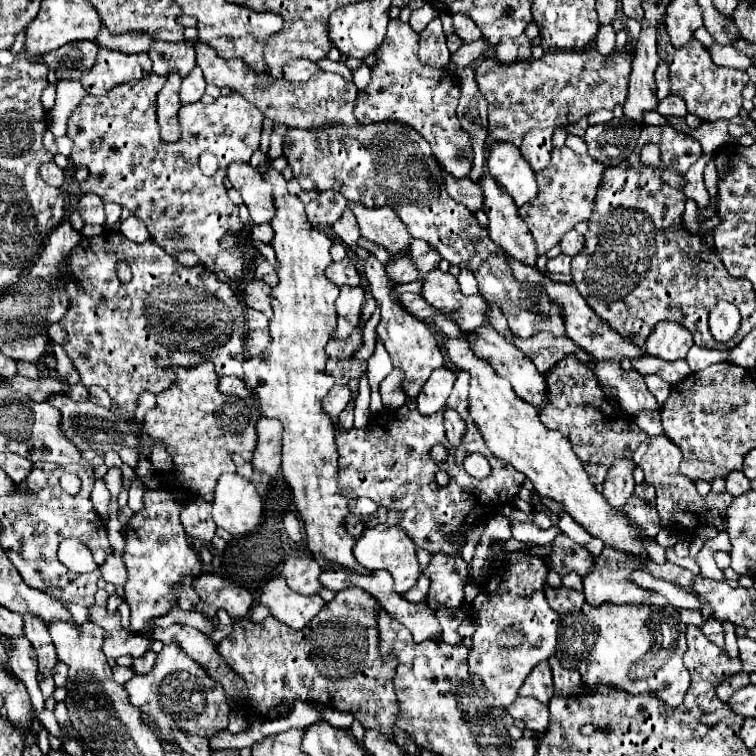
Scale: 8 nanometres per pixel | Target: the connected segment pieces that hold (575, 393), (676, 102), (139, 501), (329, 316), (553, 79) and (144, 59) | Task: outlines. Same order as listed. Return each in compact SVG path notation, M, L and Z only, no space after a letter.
M565 359L565 363L553 367L547 373L547 385L549 405L541 411L541 423L547 429L561 431L571 441L573 451L589 473L591 483L601 489L609 465L619 457L631 457L639 443L647 439L647 433L623 415L619 415L621 427L613 427L613 405L603 397L601 387L593 379L593 375L589 375L589 371L585 371L585 367L581 367L579 363L573 363L573 359Z
M671 95L671 97L663 99L663 101L659 103L657 111L659 111L661 115L671 115L671 117L681 117L681 119L687 115L685 103L681 103L681 97L677 97L677 95Z
M133 478L130 481L130 488L128 490L128 507L136 513L143 508L143 482L139 478Z
M269 167L269 173L263 175L273 185L273 199L277 207L277 215L271 219L271 227L275 229L275 239L273 239L273 249L279 259L279 285L273 287L273 319L269 323L273 343L269 351L261 357L251 357L245 360L245 377L243 383L249 391L253 391L259 397L261 413L269 419L279 419L283 423L283 437L281 437L281 457L283 457L283 479L291 489L295 509L299 517L305 523L305 533L307 533L307 545L309 551L313 553L313 559L323 567L331 569L333 565L341 565L348 570L356 573L369 575L371 572L355 561L353 557L353 545L355 539L347 533L345 521L351 515L349 511L349 497L341 493L339 483L337 483L337 447L335 447L335 435L333 435L333 423L329 415L323 411L321 401L327 395L327 391L335 385L335 379L327 375L325 363L327 363L327 353L325 345L331 339L331 333L337 325L337 311L335 311L335 299L339 295L339 287L331 283L325 277L327 265L333 261L331 259L331 241L327 235L317 231L305 213L305 205L293 197L287 191L287 181L283 179L281 173L277 173L273 167Z
M589 47L589 49L585 49L585 51L575 51L575 53L569 53L569 51L547 51L541 59L533 59L533 57L529 57L529 59L521 59L521 61L513 61L513 63L501 63L497 57L487 57L487 59L483 59L479 65L477 65L477 69L475 69L475 81L477 81L477 85L479 85L479 91L483 93L483 97L487 99L487 119L489 119L489 135L495 139L495 141L507 141L507 143L513 143L513 145L517 145L519 147L519 139L521 139L521 135L525 135L525 133L521 133L521 129L523 131L529 131L531 127L563 127L563 125L571 125L571 123L577 123L579 119L583 119L583 117L587 117L587 115L591 115L593 111L599 111L599 109L609 109L609 111L613 111L613 107L615 105L621 105L623 101L625 101L625 91L627 91L627 79L629 79L629 71L631 71L631 59L633 57L617 57L617 53L615 53L615 59L609 63L609 57L605 57L605 55L601 55L595 47Z
M99 47L95 65L85 71L81 83L89 95L105 95L111 87L127 81L145 79L151 73L147 53L123 53Z

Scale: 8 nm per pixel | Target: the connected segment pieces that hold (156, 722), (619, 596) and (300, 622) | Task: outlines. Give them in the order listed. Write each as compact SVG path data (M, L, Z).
M165 645L157 653L155 667L147 675L135 675L125 683L129 703L141 711L143 723L167 743L175 743L173 731L183 731L199 737L213 737L227 729L229 703L219 683L213 683L193 659L189 659L179 647Z
M605 547L583 579L585 601L595 607L605 602L643 606L653 591L627 581L631 569L633 559L625 559L621 551Z
M277 575L263 585L259 603L269 607L271 615L291 629L303 629L325 607L325 601L319 595L301 595L293 591L283 575Z

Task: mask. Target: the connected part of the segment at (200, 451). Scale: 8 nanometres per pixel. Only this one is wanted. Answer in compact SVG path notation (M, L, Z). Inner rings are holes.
M209 361L189 369L177 367L177 379L167 391L157 395L157 407L147 411L143 419L145 433L153 441L167 443L181 479L185 479L199 497L213 493L221 473L235 473L235 465L231 461L233 453L251 461L257 445L255 425L261 415L255 409L253 399L223 395L217 389L217 383L219 377Z

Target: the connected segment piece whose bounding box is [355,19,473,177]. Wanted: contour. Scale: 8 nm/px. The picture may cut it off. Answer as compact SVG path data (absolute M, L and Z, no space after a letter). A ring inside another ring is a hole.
M399 19L389 21L387 35L375 51L377 61L371 65L371 81L357 93L355 119L361 125L397 119L419 131L433 147L441 167L453 177L467 177L473 163L471 135L461 127L455 109L461 95L457 75L447 69L423 65L419 61L419 35Z

